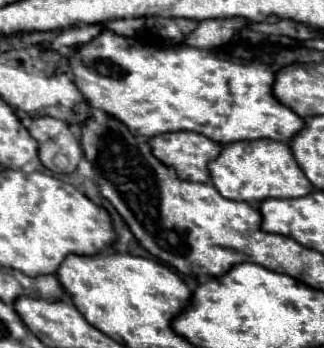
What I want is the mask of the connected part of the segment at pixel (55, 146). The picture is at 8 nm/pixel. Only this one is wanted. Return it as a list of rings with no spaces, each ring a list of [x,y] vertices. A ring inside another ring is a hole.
[[[36,117],[28,131],[38,141],[38,157],[46,169],[52,173],[76,171],[82,159],[82,149],[64,121],[54,117]]]

